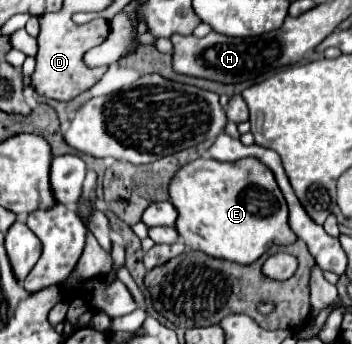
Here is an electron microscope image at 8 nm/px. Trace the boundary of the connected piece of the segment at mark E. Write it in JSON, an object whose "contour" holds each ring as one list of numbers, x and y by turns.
{"contour":[[200,157,186,163,172,177,168,195,178,213,174,229,188,249,250,265,268,247,296,241,296,235,288,227,288,209,276,179,256,157,246,157,236,163]]}

